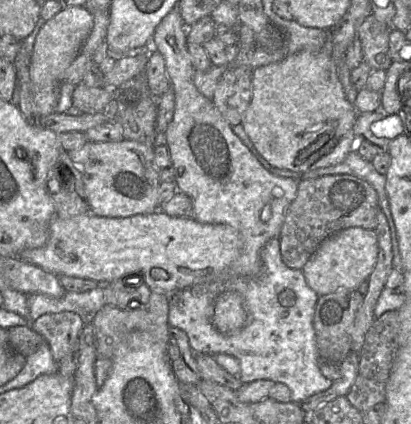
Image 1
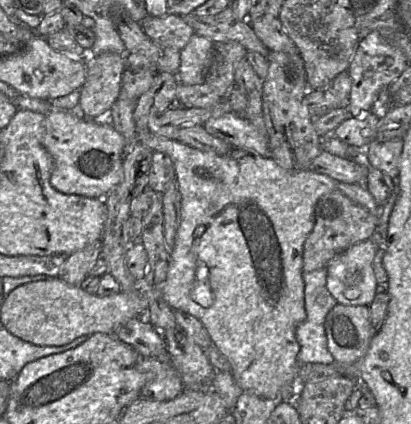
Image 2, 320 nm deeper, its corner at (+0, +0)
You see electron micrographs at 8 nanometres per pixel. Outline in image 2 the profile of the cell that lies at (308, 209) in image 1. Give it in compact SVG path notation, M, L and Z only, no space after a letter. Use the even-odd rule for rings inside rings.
M339 189L321 196L315 205L314 214L314 227L304 243L303 272L312 272L326 268L327 264L337 254L369 239L378 225L376 216L355 204Z

